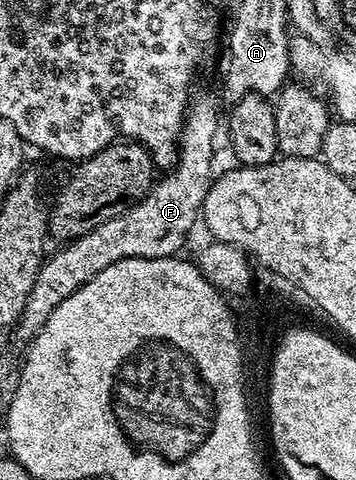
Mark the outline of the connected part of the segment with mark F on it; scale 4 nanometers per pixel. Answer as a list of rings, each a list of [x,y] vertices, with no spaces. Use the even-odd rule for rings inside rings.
[[[203,94],[188,105],[187,118],[183,121],[183,135],[178,140],[179,159],[170,171],[152,185],[151,191],[141,201],[113,220],[105,220],[88,234],[72,238],[55,255],[48,257],[39,267],[39,275],[23,316],[19,319],[17,338],[30,343],[39,329],[49,320],[51,313],[73,292],[77,292],[97,272],[105,272],[113,264],[126,258],[170,258],[180,253],[187,233],[200,221],[205,192],[209,192],[215,178],[213,156],[217,149],[215,137],[221,134],[218,97]]]

